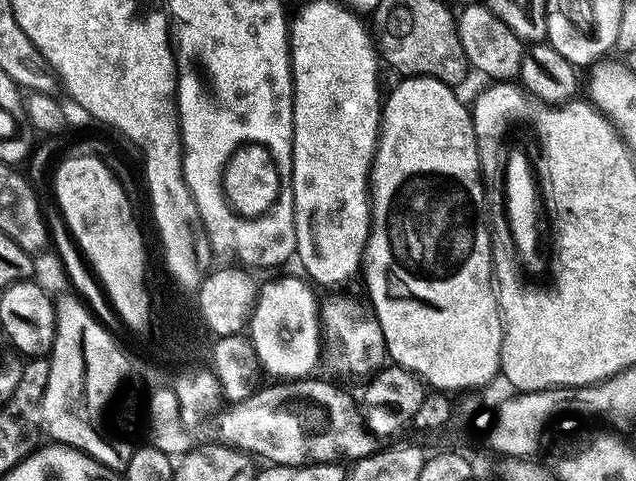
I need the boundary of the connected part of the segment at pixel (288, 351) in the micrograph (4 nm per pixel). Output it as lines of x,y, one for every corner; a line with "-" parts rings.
306,277
275,278
258,287
255,306
251,309
249,337
258,365
265,375
272,374
275,380
304,379
316,373
315,365
319,362
319,330
321,334
321,302
315,299
316,291

